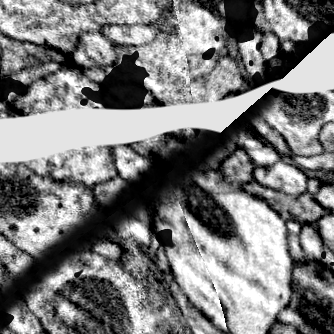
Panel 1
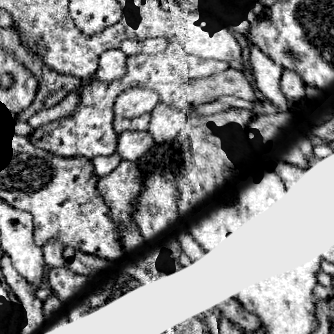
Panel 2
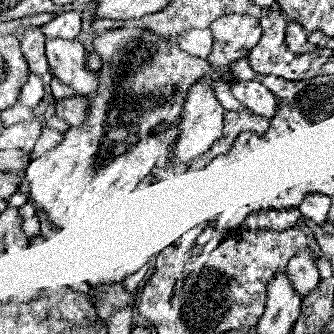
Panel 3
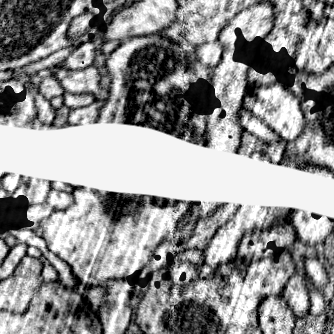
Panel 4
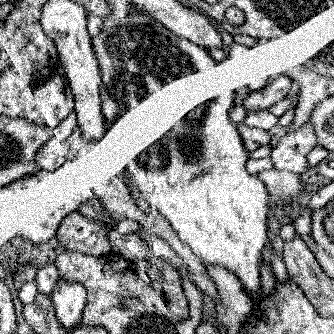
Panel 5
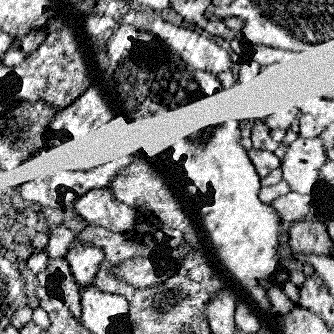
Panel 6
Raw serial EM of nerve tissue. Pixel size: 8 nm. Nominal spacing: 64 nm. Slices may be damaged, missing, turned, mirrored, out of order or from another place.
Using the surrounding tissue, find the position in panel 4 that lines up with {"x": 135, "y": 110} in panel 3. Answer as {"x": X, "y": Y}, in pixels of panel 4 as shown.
{"x": 152, "y": 115}

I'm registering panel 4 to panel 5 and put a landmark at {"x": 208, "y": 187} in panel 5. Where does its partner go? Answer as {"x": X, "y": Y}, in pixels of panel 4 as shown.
{"x": 112, "y": 220}

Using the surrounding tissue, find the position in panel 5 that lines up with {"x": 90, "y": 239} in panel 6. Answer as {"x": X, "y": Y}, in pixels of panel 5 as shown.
{"x": 72, "y": 264}

